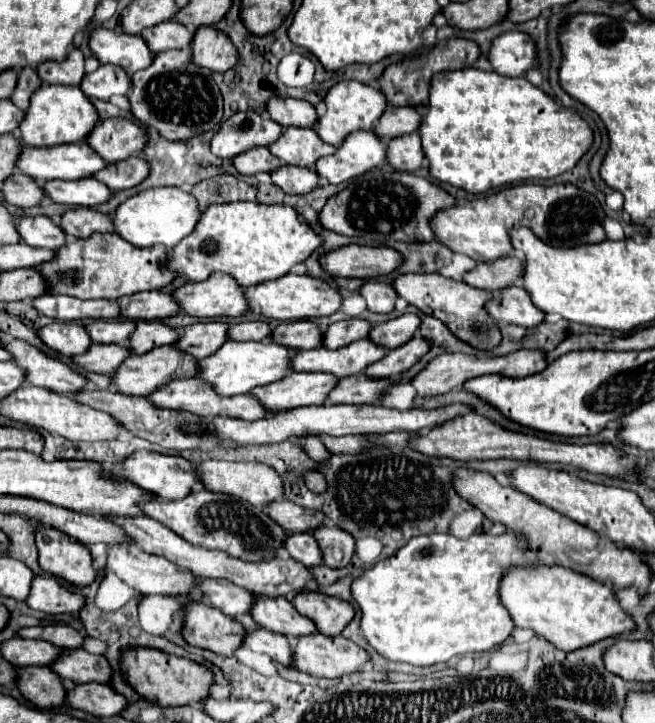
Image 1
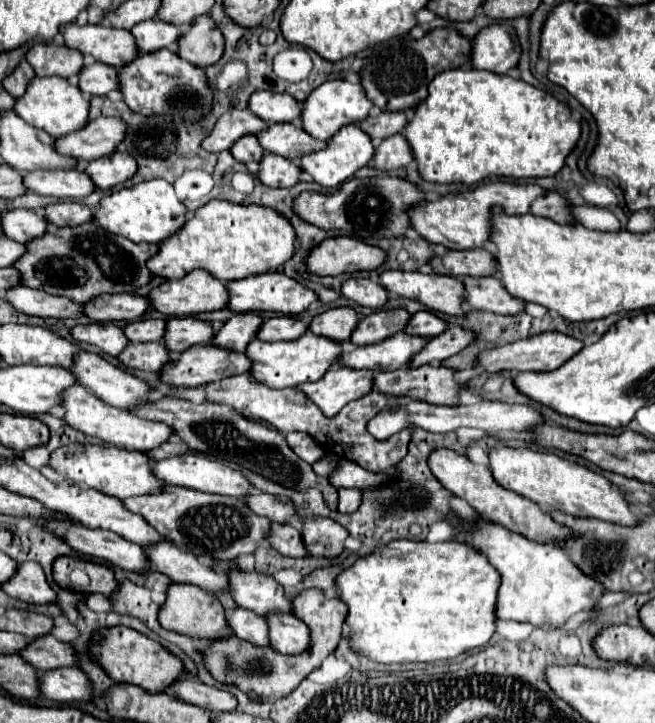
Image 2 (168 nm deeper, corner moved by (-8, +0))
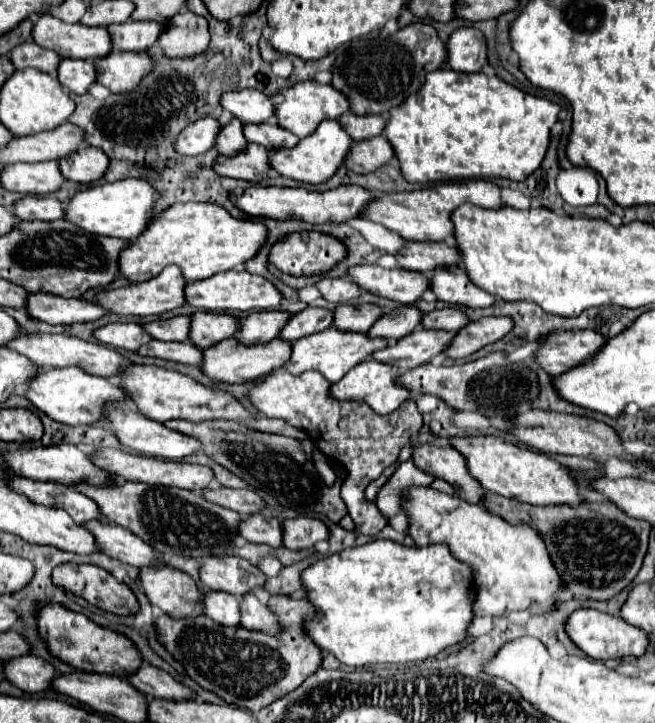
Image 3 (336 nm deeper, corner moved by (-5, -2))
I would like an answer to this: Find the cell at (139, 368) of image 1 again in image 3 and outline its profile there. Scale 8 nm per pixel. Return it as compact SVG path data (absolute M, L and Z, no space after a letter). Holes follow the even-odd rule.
M227 338L211 348L203 350L203 362L201 362L201 372L213 380L213 382L225 382L225 384L245 384L251 380L257 380L277 368L283 366L287 360L287 354L291 350L291 344L285 340L271 340L265 346L243 346L235 338Z

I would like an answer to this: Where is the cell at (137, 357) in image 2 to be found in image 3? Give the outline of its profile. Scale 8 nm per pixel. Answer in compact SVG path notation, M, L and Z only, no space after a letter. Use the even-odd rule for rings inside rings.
M151 340L149 344L143 344L137 350L139 356L151 356L151 358L161 358L161 360L171 360L187 366L199 366L203 352L189 342L159 342Z

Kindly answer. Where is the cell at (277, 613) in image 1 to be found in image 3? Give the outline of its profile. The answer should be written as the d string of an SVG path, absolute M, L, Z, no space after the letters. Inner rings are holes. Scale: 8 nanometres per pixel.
M215 556L201 566L201 582L217 592L245 596L265 586L267 578L257 566L239 556Z

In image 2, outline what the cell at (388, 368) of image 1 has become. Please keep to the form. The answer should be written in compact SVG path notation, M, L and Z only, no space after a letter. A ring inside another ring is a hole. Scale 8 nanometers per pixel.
M452 326L446 332L438 334L436 338L428 340L426 348L414 356L410 366L424 366L424 364L440 364L442 360L462 352L466 346L470 346L476 340L476 334L470 332L468 328L458 328Z

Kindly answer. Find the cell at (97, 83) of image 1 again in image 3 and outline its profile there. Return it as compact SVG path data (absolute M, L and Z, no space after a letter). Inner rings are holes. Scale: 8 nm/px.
M65 58L59 64L57 80L69 88L71 94L87 94L89 86L97 82L97 70L87 60Z

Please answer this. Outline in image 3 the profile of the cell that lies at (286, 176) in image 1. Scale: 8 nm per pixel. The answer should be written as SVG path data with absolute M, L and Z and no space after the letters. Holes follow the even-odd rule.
M249 144L247 152L217 162L215 172L219 172L221 176L231 176L247 182L261 182L271 172L269 152L259 144Z

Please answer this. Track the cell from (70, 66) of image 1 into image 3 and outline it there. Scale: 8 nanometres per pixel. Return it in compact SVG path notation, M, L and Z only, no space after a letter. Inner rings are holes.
M27 40L11 50L11 62L15 64L17 70L35 68L35 70L55 76L59 64L61 64L61 56L47 48L37 46L33 40Z

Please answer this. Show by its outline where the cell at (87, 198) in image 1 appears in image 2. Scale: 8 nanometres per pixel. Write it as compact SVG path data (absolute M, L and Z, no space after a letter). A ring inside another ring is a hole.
M50 170L50 172L26 172L24 186L30 192L62 198L62 200L78 200L94 192L94 184L88 174L80 170Z

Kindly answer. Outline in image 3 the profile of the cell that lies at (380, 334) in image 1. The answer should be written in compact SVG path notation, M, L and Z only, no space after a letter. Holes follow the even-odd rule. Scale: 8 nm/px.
M433 310L429 314L423 314L421 318L421 328L425 330L445 330L445 332L457 332L461 330L469 320L463 318L459 310Z

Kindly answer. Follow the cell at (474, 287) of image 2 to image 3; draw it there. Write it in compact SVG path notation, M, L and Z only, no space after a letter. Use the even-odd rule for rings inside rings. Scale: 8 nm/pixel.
M463 266L435 270L431 278L431 290L439 300L465 308L491 308L495 304L495 296L475 286Z

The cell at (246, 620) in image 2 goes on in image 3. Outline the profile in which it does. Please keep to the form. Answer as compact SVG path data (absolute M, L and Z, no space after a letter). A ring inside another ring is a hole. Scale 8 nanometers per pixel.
M209 592L205 594L205 616L213 618L223 626L241 626L239 600L231 594Z

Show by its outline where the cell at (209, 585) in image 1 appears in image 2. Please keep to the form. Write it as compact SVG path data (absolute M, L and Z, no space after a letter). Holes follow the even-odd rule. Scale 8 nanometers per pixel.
M156 542L144 546L146 558L156 572L166 574L172 582L196 584L208 592L228 592L228 576L216 574L212 568L202 566L194 554L182 552L172 542Z

